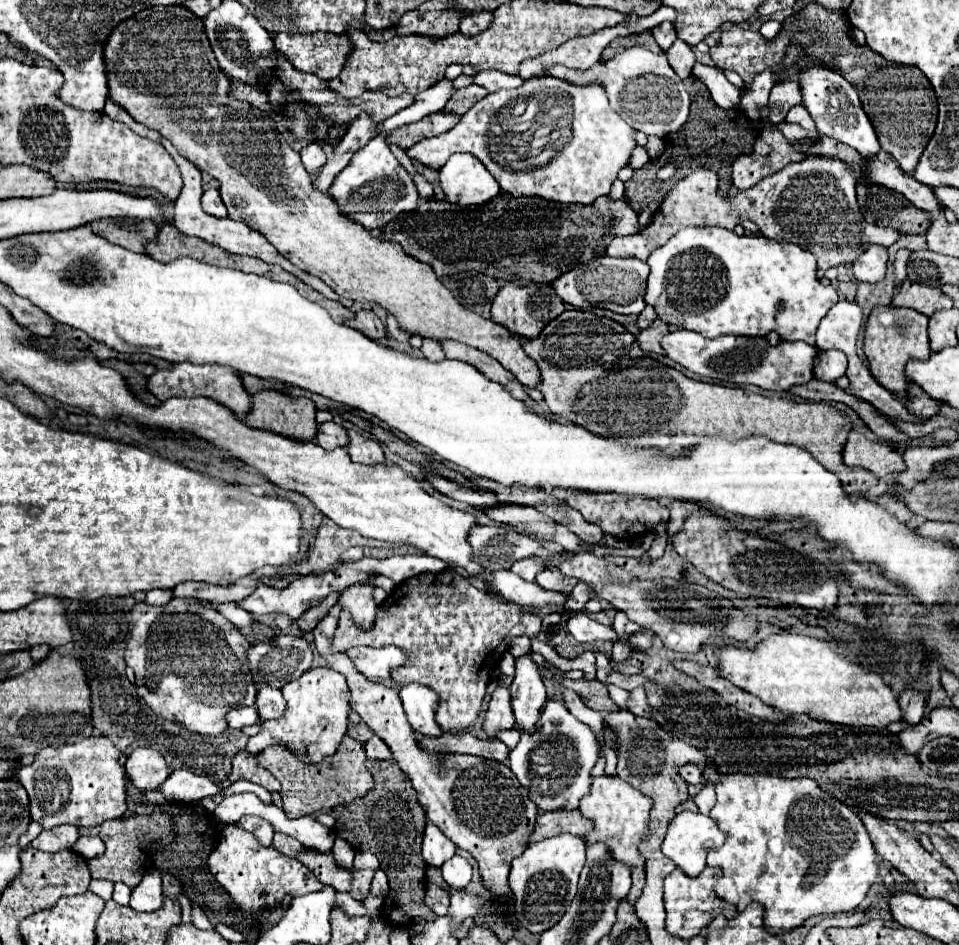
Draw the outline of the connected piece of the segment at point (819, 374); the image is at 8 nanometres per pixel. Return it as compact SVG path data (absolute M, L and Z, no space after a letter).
M824 350L824 352L818 352L814 360L814 376L824 382L836 382L846 374L846 366L848 366L848 360L842 352Z

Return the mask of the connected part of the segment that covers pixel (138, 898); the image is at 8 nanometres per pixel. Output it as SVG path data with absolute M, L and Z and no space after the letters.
M152 868L144 874L142 882L132 888L130 908L140 912L152 912L162 906L162 872Z

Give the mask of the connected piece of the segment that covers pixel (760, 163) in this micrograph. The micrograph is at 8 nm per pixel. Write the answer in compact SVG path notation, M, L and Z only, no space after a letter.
M764 130L754 144L754 152L734 160L732 182L740 190L752 188L766 176L782 170L786 164L800 162L802 158L804 154L796 152L780 130Z

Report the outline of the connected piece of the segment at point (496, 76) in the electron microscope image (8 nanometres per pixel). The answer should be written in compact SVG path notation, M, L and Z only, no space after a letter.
M484 70L484 72L478 72L474 76L474 82L478 86L484 86L488 92L498 92L502 88L516 88L516 86L520 86L522 78L504 74L500 70Z

